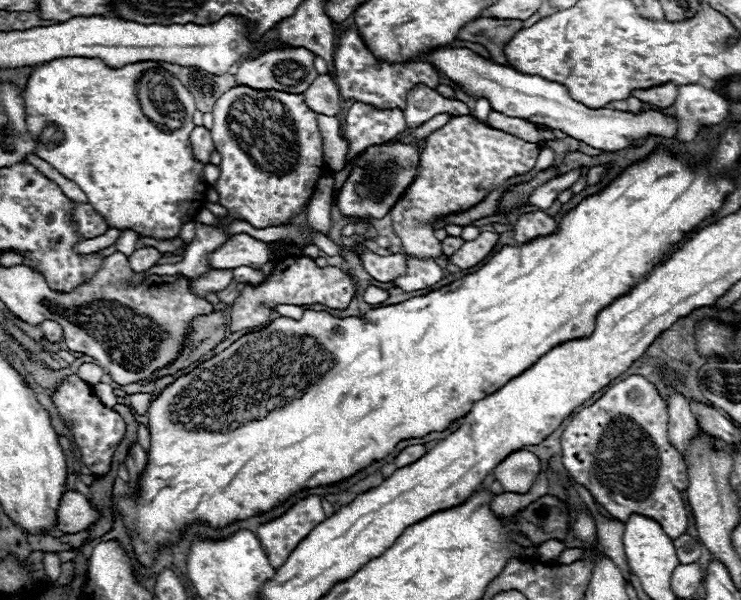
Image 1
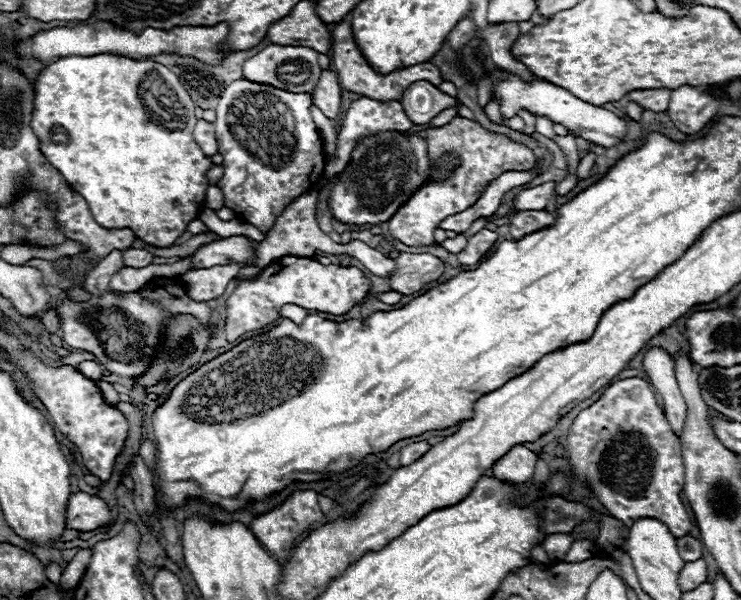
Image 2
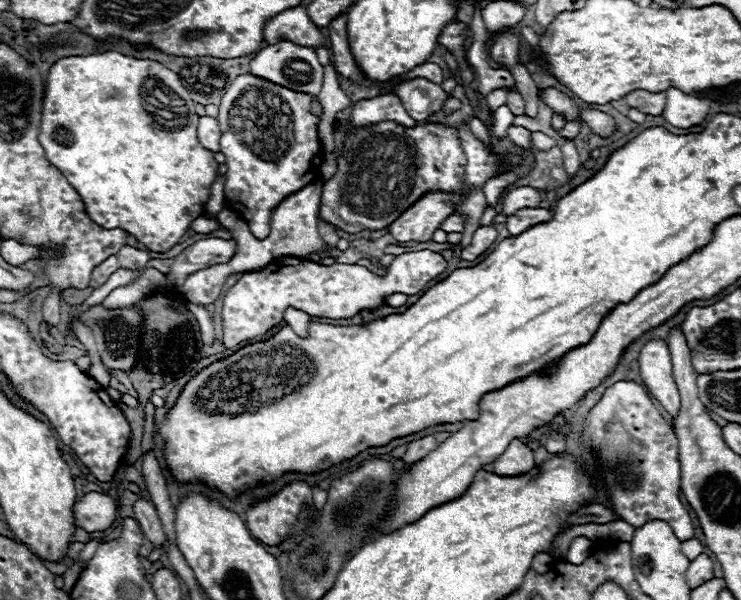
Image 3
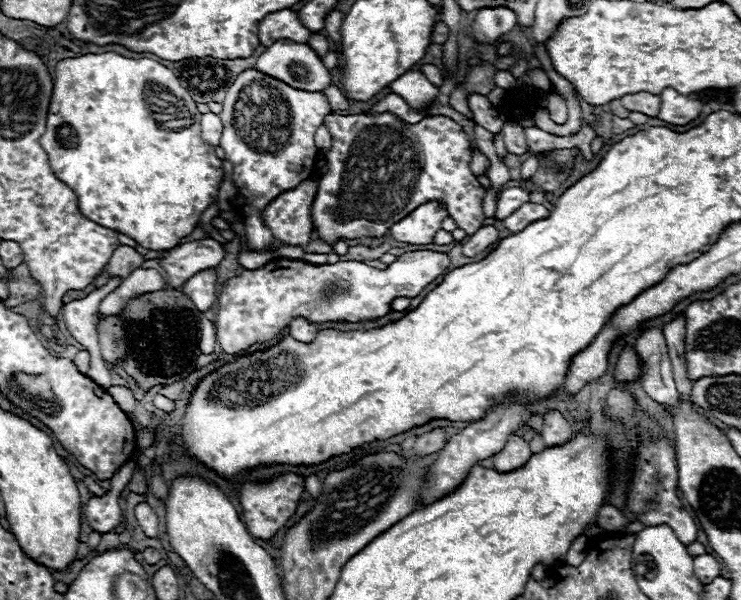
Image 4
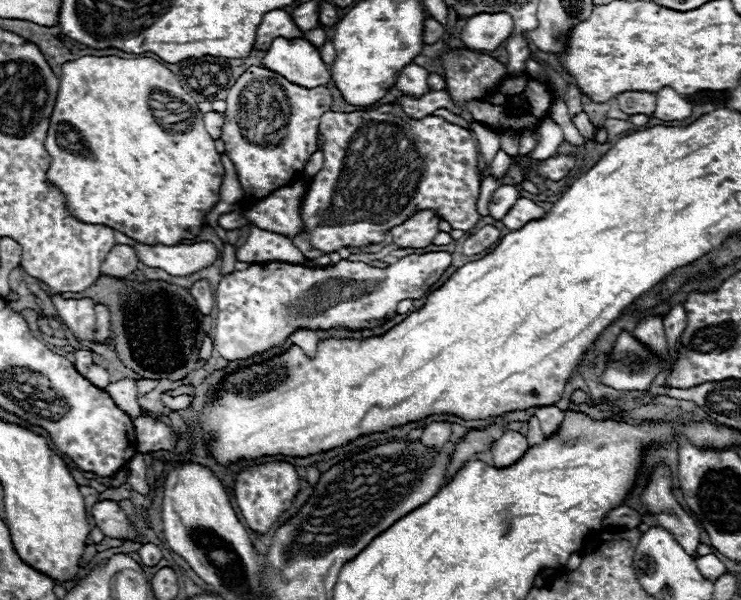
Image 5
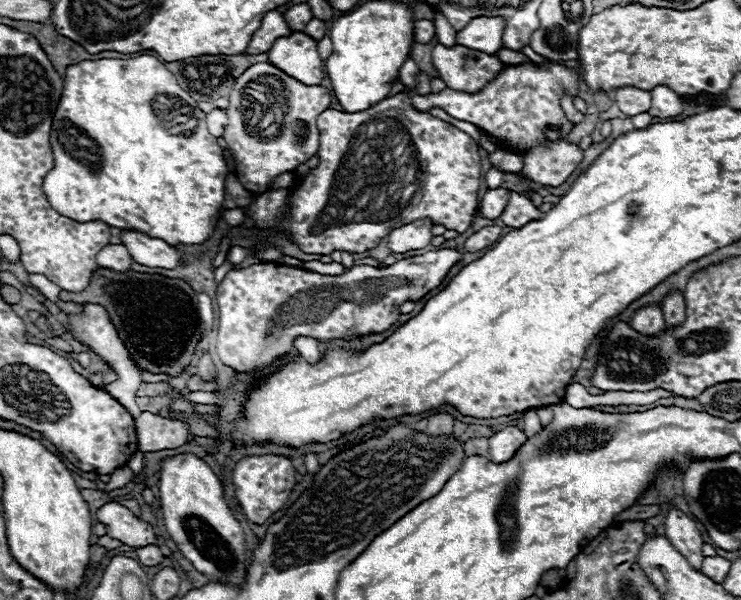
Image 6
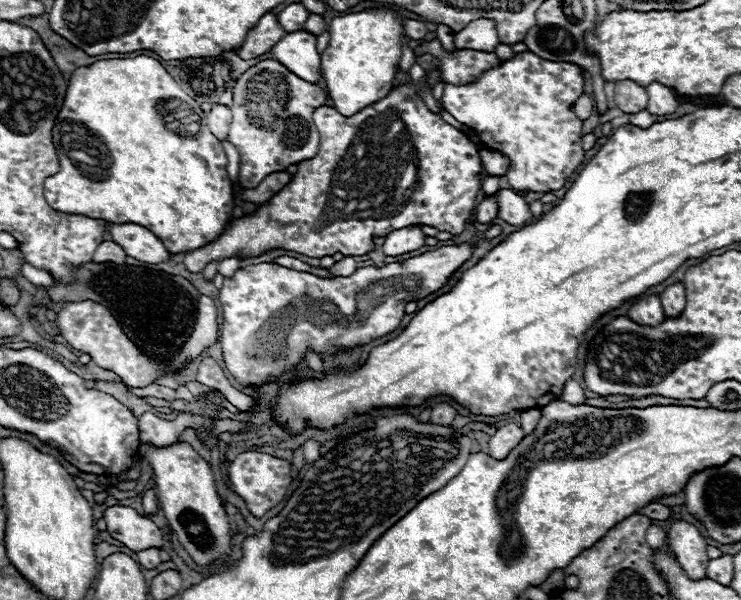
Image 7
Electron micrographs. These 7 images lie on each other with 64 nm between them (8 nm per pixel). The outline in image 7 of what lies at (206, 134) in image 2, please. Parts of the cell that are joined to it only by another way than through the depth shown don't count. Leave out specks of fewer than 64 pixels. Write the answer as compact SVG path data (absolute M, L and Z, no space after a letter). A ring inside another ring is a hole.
M214 104L212 112L208 114L208 128L210 132L218 138L218 140L224 140L228 136L228 124L232 120L232 112L228 106L222 106L222 104Z

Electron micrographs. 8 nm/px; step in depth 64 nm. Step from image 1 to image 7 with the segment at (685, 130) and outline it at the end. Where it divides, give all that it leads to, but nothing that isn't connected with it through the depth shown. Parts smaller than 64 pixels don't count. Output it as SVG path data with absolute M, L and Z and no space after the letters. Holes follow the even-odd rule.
M650 84L646 88L648 92L648 112L650 114L656 114L656 116L666 116L666 114L672 114L676 112L678 108L678 100L676 100L676 94L662 86L662 84Z

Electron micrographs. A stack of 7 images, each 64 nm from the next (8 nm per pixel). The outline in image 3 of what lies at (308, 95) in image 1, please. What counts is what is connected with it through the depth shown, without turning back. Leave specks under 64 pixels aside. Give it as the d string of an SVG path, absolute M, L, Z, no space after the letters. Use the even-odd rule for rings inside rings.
M334 66L324 68L324 82L322 82L322 90L318 94L318 102L322 106L322 122L320 122L318 138L322 150L328 154L334 148L333 122L336 120L336 114L350 106L350 100L346 98L346 94L340 88Z

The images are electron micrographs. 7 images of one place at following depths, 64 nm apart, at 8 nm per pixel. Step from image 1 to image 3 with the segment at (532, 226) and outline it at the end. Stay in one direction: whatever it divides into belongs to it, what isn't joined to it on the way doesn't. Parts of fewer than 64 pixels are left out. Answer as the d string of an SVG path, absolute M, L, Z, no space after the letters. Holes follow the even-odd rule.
M522 208L516 214L508 216L506 226L508 226L512 236L518 236L518 234L526 232L528 228L542 224L542 222L548 222L548 220L552 220L552 212L546 208Z

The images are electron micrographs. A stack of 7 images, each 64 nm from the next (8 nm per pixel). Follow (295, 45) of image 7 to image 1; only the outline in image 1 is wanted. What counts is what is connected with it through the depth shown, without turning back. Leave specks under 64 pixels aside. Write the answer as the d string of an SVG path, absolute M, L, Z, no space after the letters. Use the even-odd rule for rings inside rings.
M288 48L288 50L268 50L266 54L244 60L236 72L236 86L248 86L254 90L278 90L290 94L302 94L318 76L314 68L316 54L306 48Z

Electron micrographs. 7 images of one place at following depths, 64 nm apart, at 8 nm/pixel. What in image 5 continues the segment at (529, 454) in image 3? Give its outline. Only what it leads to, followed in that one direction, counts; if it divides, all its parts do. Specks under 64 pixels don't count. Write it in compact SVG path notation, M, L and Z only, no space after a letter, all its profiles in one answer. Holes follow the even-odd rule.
M508 430L492 448L494 456L494 466L496 468L508 468L516 464L528 450L528 442L522 434Z

